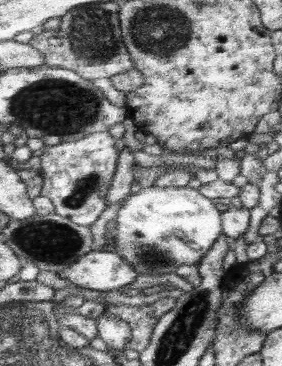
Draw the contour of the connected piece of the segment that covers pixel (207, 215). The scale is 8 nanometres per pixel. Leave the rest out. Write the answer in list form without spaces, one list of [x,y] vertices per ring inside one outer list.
[[[144,187],[137,188],[129,195],[118,212],[115,235],[115,252],[126,262],[132,264],[140,275],[160,276],[171,268],[181,265],[198,265],[200,260],[212,249],[223,233],[223,212],[208,199],[203,192],[188,187]]]

